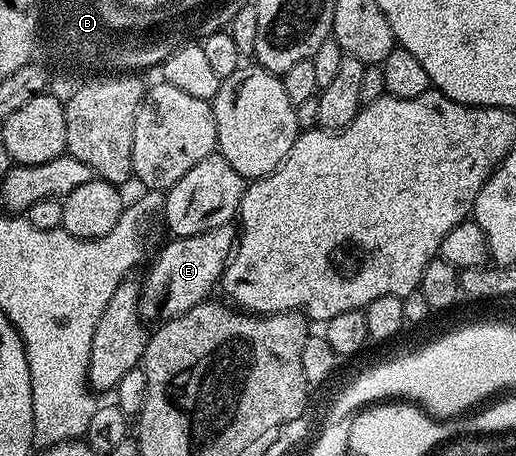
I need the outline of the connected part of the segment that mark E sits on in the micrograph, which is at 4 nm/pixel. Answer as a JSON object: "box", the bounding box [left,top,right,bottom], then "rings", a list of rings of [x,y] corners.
{"box":[141,223,237,323],"rings":[[[228,223],[201,235],[175,237],[155,257],[147,278],[141,281],[141,312],[144,322],[162,323],[197,307],[212,296],[211,288],[220,284],[223,269],[237,244],[237,229]]]}

